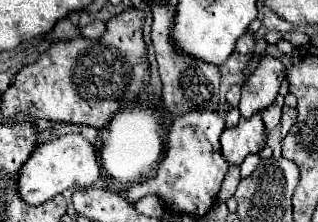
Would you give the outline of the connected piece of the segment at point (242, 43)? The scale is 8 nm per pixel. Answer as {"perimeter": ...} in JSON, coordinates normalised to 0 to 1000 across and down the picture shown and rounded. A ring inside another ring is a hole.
{"perimeter":[[[774,140],[755,176],[748,176],[748,194],[742,194],[742,230],[748,239],[761,239],[761,248],[774,248],[774,239],[792,239],[799,230],[799,212],[805,212],[805,158],[799,149],[786,149],[786,140]]]}

